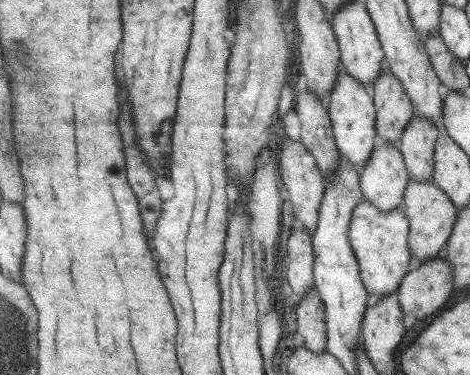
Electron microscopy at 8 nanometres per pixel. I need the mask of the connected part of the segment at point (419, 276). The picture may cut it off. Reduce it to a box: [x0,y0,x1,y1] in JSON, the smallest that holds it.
[395,257,454,320]

